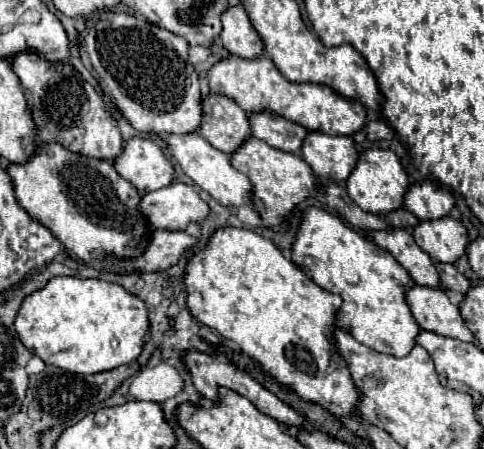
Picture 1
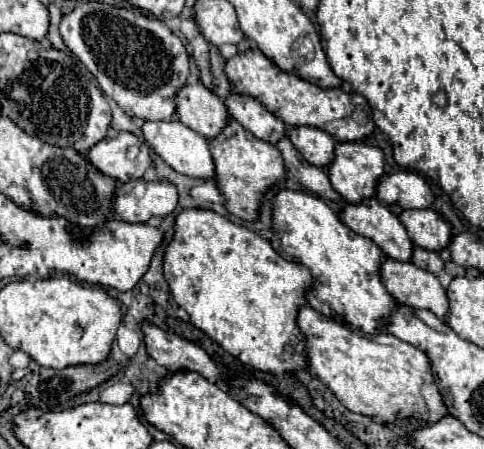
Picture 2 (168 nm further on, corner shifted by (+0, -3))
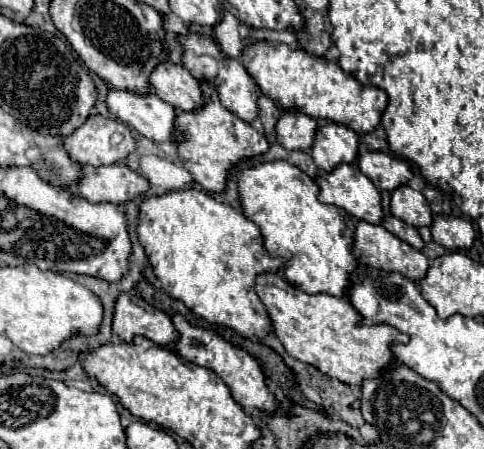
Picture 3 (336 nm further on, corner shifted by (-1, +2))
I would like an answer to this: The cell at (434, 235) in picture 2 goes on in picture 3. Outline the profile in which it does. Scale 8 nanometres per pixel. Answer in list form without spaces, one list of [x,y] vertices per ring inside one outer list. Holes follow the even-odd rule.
[[[399,185],[391,193],[391,215],[407,221],[413,227],[431,225],[433,219],[427,199],[419,191],[413,191],[409,185]]]

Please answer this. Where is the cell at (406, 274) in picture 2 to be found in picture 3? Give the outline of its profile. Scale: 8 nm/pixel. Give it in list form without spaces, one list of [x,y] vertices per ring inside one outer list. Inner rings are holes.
[[[357,221],[357,225],[355,225],[353,255],[355,255],[355,259],[359,259],[365,265],[371,265],[371,267],[383,269],[383,271],[399,271],[405,277],[411,277],[413,281],[423,277],[423,273],[427,273],[427,267],[429,267],[427,257],[419,249],[397,239],[393,233],[383,229],[383,225],[373,225],[367,221]]]

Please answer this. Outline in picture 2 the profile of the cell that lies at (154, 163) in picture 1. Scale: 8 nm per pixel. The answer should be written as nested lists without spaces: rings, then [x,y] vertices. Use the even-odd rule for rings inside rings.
[[[120,132],[118,138],[108,138],[106,142],[98,142],[98,146],[90,148],[88,160],[104,174],[130,182],[134,178],[142,178],[148,168],[152,168],[152,156],[148,144],[132,132]],[[136,146],[138,156],[130,158],[128,150]]]

